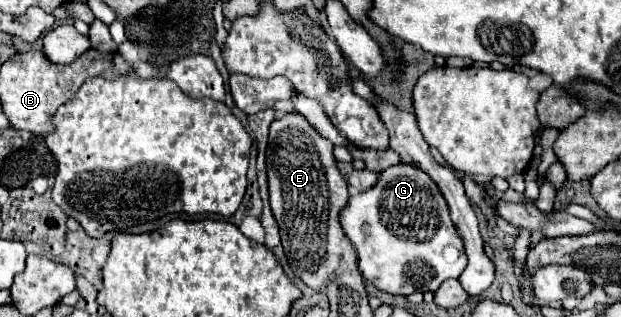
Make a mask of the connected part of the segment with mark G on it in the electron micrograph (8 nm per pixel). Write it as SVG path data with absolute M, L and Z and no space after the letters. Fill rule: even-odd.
M390 166L380 174L372 190L350 198L340 220L358 252L362 276L382 292L400 296L434 292L444 280L460 278L468 264L464 244L452 228L444 196L428 174L418 168Z

